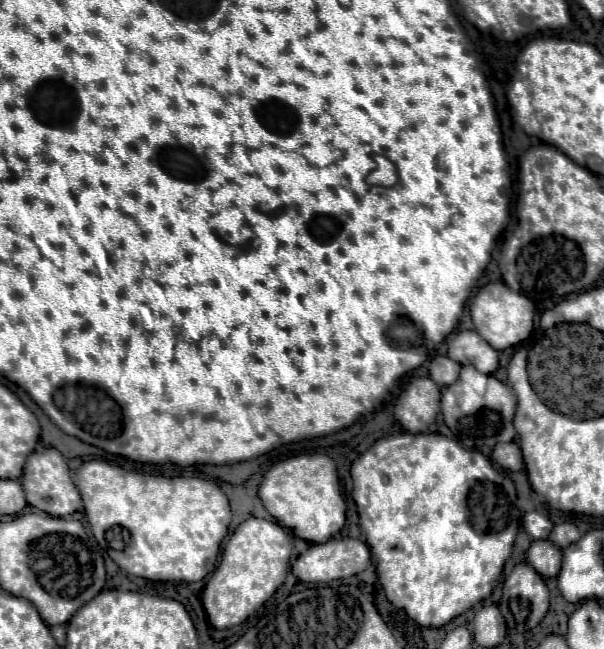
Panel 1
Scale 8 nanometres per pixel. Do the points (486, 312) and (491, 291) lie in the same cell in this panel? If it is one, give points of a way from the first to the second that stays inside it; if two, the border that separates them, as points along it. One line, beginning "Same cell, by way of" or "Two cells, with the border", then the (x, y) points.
Same cell, by way of (486, 302)

